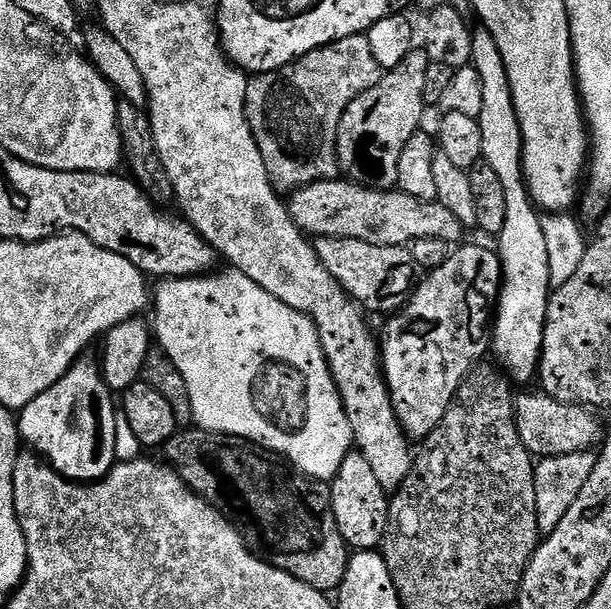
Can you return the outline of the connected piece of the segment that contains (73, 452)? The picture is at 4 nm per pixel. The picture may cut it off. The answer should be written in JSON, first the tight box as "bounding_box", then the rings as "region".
{"bounding_box":[17,357,119,483],"region":[[[89,357],[78,359],[58,383],[51,385],[51,389],[39,393],[35,401],[22,407],[17,419],[17,429],[22,440],[26,444],[30,443],[33,446],[30,448],[42,456],[45,462],[55,468],[64,479],[71,479],[74,483],[92,483],[101,479],[119,459],[117,456],[119,411],[115,406],[115,395],[105,383],[102,368],[94,363]]]}

